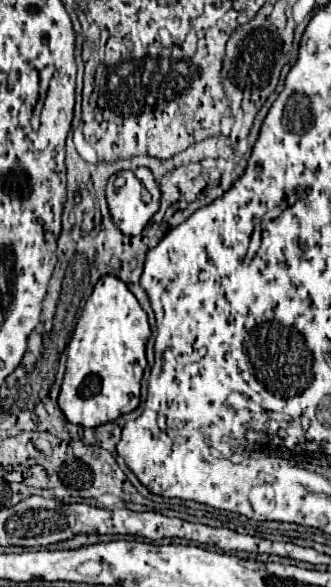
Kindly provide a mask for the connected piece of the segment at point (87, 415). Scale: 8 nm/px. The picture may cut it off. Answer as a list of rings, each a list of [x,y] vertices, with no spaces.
[[[113,275],[101,277],[83,307],[69,343],[67,371],[59,393],[59,407],[67,421],[81,427],[99,427],[131,413],[139,405],[139,387],[147,365],[145,343],[149,335],[147,313],[127,285]]]

